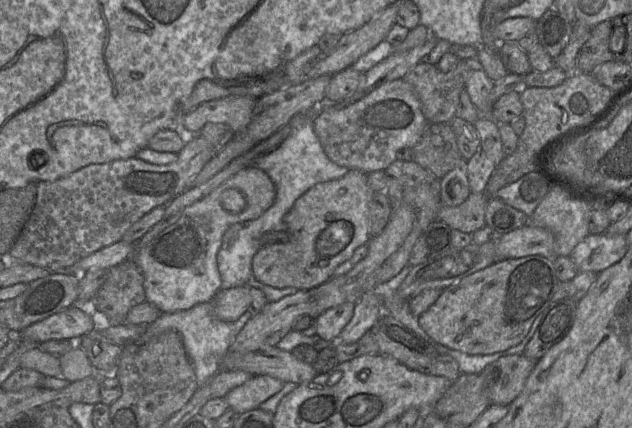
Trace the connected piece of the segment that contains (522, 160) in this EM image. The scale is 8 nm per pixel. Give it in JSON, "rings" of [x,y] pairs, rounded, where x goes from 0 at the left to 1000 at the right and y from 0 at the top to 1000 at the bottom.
{"rings":[[[905,168],[889,196],[878,203],[826,206],[823,234],[828,245],[826,273],[831,278],[831,301],[821,318],[813,357],[801,364],[778,404],[766,449],[772,465],[793,439],[845,402],[845,369],[850,355],[881,313],[930,285],[959,243],[967,217],[968,210],[953,199],[938,173],[922,168]]]}

